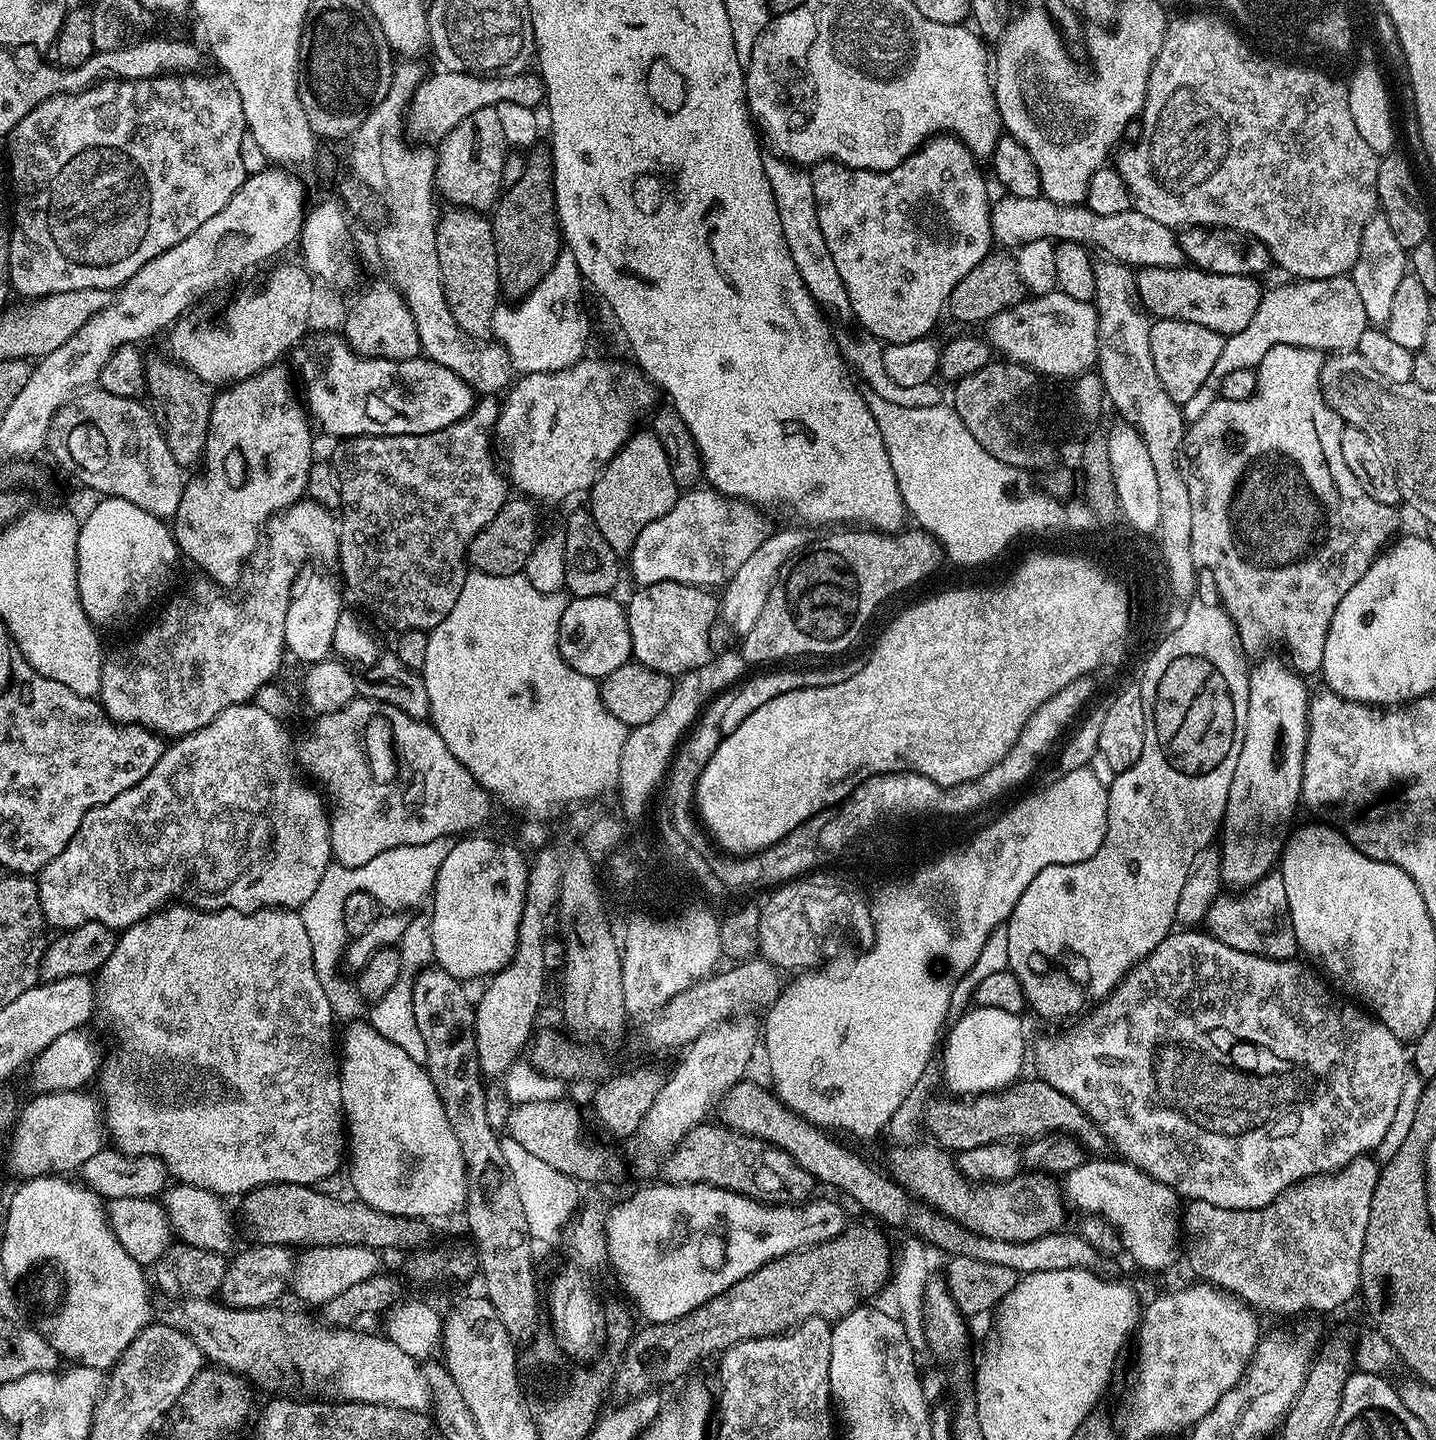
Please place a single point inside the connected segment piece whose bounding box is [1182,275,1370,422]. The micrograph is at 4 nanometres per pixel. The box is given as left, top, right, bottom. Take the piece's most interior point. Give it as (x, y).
(1319, 314)

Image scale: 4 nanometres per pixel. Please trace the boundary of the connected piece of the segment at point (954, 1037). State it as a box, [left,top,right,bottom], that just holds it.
[943,1007,1024,1097]

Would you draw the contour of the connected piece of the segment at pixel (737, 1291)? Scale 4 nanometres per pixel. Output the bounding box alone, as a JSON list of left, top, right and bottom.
[614,1228,894,1398]

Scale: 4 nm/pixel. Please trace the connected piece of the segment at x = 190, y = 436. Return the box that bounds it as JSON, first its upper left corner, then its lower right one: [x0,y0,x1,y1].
[145,357,213,468]

